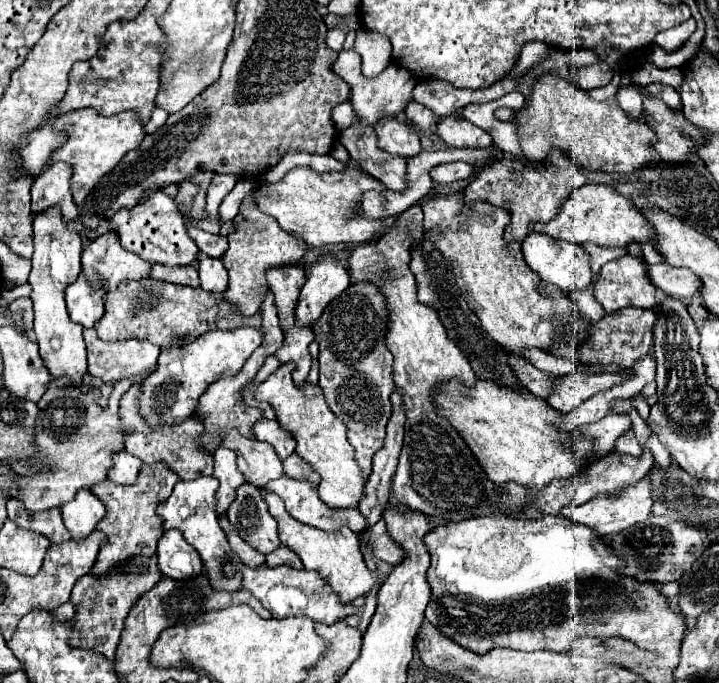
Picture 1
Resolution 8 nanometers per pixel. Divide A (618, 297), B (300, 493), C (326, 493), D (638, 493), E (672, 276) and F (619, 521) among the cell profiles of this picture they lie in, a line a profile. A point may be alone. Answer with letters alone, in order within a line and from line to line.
A
B
C
D F
E

